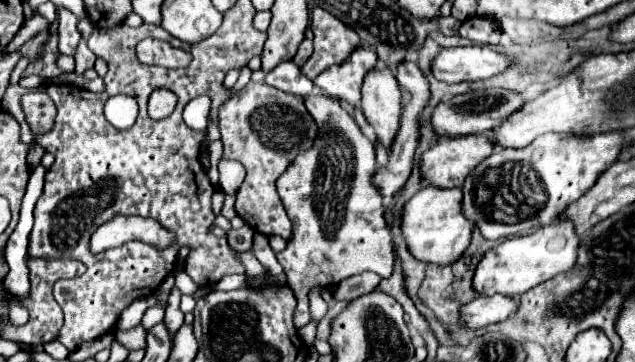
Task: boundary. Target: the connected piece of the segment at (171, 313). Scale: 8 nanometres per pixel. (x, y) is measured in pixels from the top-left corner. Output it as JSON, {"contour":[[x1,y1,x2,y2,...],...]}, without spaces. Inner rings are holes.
{"contour":[[174,286,170,297,168,297,168,309,166,309,166,317,164,317,164,323,166,323,168,331,170,331,170,335,174,335,180,329,180,325,184,323,184,313,178,307,180,305,180,297,182,297,182,293]]}

